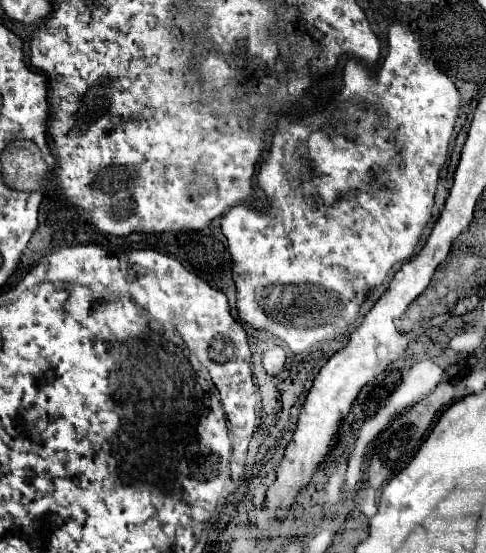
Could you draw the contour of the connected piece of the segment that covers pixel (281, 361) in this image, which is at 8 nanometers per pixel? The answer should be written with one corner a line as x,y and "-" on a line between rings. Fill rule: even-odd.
271,347
263,353
263,367
269,375
279,375
285,367
285,351
281,347

